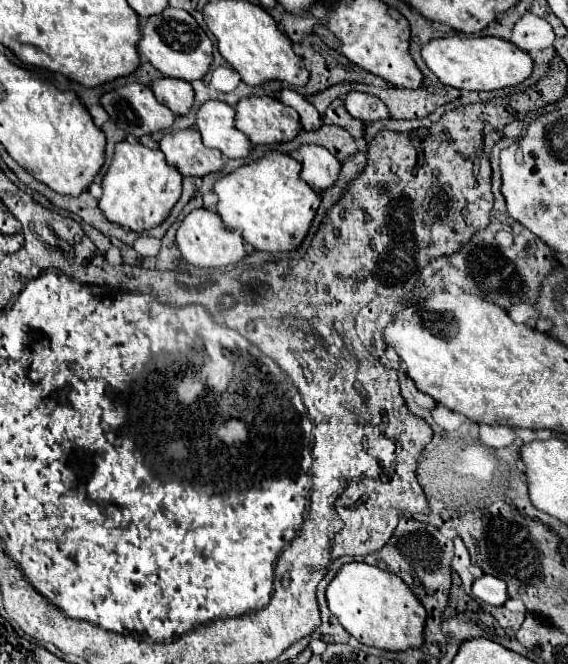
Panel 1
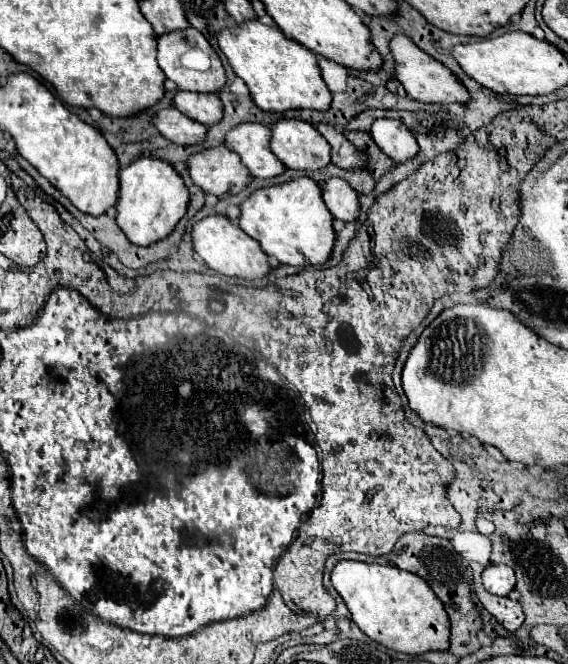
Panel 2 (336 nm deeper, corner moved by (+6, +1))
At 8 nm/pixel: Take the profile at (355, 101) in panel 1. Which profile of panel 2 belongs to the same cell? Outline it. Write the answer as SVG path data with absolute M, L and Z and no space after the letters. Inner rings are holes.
M377 118L371 124L371 138L375 144L393 160L393 162L405 162L415 156L419 150L417 140L407 130L407 126L399 120L391 118Z

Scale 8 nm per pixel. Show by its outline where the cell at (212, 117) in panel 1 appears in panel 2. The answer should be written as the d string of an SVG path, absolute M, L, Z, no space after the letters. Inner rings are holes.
M241 122L225 136L229 150L239 154L251 176L271 178L285 170L285 166L269 150L269 128L257 122Z

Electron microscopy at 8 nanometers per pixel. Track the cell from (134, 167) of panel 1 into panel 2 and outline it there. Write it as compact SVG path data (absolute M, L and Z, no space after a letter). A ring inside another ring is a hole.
M137 158L119 170L119 198L115 204L117 224L131 244L147 246L163 240L187 210L189 190L169 162L157 158Z

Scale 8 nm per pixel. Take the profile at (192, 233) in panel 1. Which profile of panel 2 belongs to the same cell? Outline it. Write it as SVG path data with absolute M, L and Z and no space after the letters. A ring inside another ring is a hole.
M207 216L199 220L191 230L191 242L195 254L215 272L231 276L231 278L243 278L243 280L259 280L269 274L271 266L267 262L267 254L261 250L259 242L249 238L239 226L235 226L227 216Z

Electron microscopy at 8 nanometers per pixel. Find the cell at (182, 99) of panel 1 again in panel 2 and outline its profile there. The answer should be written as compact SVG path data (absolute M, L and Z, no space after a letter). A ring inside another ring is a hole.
M179 90L173 98L173 104L187 118L191 118L191 120L195 118L195 122L201 122L203 126L211 126L211 124L219 122L219 118L223 116L223 104L217 94Z

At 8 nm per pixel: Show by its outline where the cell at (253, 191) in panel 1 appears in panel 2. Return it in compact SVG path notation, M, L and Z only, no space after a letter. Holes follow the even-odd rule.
M307 176L255 190L241 204L239 214L239 228L255 238L267 256L275 256L281 264L291 266L315 266L329 260L335 242L335 230L331 222L333 216L321 198L321 188Z

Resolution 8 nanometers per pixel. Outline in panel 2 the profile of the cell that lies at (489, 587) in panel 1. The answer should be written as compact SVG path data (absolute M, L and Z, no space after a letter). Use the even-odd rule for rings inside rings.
M489 564L483 570L481 578L483 578L483 588L495 596L507 596L515 586L513 570L503 564Z

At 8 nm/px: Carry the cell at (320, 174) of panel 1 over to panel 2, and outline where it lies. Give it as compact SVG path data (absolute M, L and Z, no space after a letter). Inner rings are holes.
M329 178L323 184L323 200L329 212L343 220L355 220L359 216L359 200L357 192L343 180L343 178Z

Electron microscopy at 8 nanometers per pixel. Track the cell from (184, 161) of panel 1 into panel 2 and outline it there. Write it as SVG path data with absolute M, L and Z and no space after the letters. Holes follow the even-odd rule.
M225 144L191 154L187 170L201 190L219 198L241 192L251 178L249 170L239 162L239 156L229 152Z

